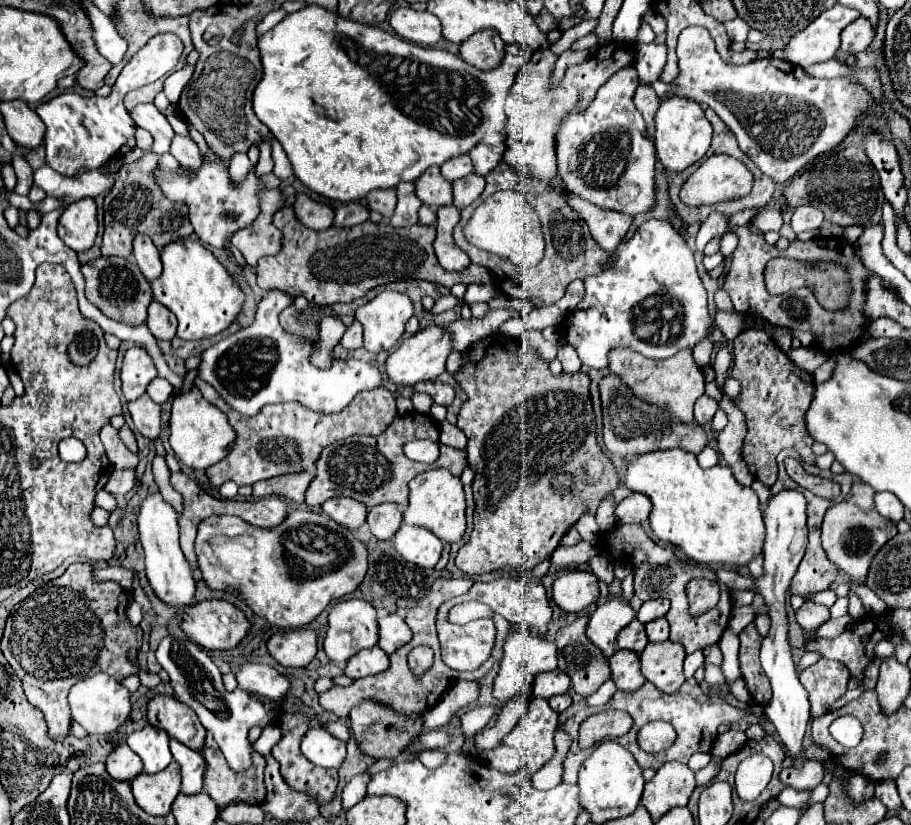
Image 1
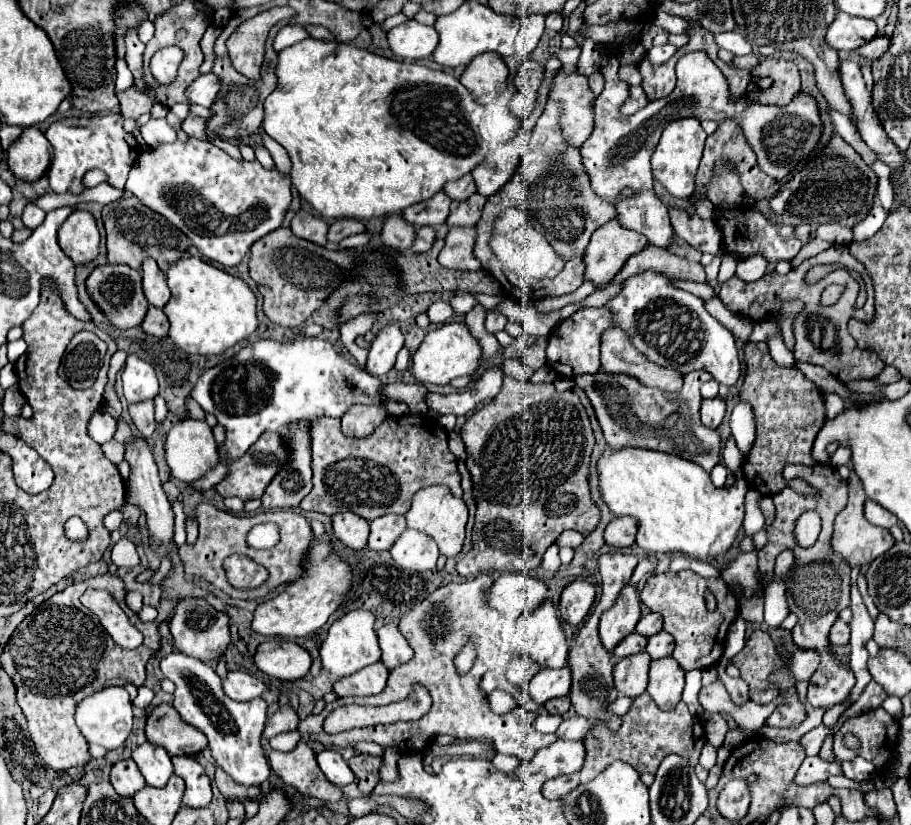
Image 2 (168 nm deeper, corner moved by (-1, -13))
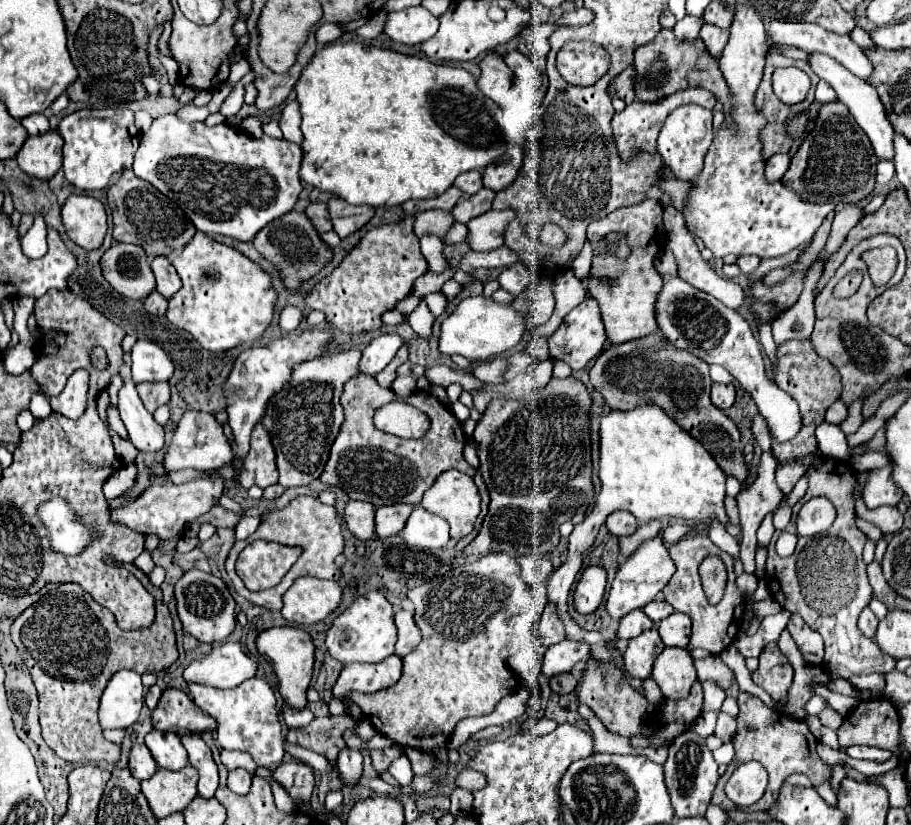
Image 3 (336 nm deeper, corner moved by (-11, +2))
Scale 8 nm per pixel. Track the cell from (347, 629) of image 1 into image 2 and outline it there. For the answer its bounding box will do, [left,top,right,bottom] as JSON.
[320,610,380,678]

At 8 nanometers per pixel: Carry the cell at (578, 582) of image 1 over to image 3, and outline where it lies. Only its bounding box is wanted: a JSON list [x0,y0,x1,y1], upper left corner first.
[574,567,606,615]

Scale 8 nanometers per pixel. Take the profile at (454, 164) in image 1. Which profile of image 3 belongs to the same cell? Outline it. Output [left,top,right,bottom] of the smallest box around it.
[454,171,484,195]

